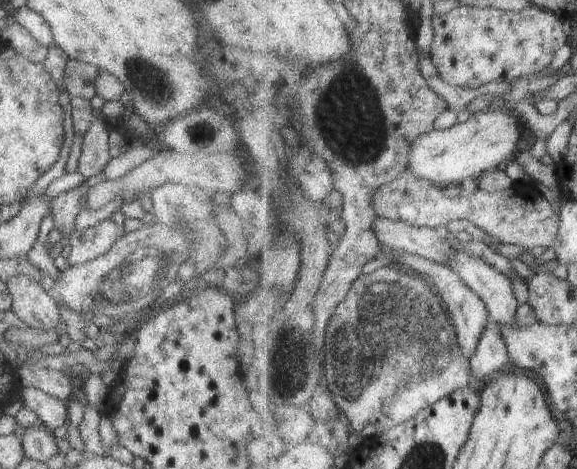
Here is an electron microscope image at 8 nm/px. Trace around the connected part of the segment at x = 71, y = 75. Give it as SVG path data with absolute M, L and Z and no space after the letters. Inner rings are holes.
M67 59L63 87L72 97L90 100L95 95L95 75L99 70L93 65L77 59Z

